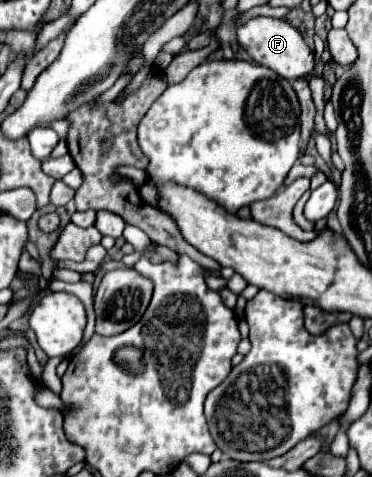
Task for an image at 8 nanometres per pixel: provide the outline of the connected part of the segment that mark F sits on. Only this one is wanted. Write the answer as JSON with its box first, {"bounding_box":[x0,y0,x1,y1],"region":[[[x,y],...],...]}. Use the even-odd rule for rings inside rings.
{"bounding_box":[236,16,314,80],"region":[[[256,16],[236,28],[236,38],[238,38],[238,44],[242,46],[242,50],[248,56],[252,56],[254,62],[272,68],[274,72],[278,72],[280,76],[284,76],[288,80],[310,74],[314,68],[312,50],[306,46],[302,34],[294,26],[290,26],[286,20],[270,18],[270,16]]]}

